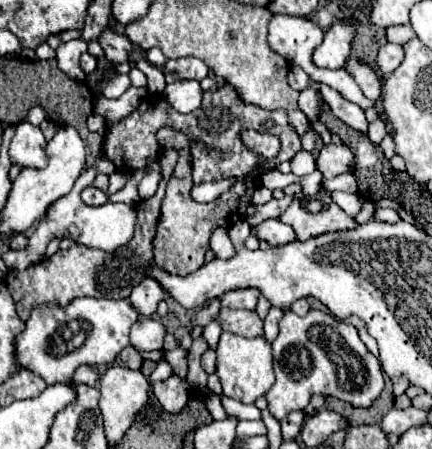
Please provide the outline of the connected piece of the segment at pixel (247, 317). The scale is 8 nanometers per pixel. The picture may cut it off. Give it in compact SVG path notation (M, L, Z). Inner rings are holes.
M220 308L216 320L220 322L220 328L224 332L240 334L246 338L262 336L262 320L252 310L232 310L232 308Z

